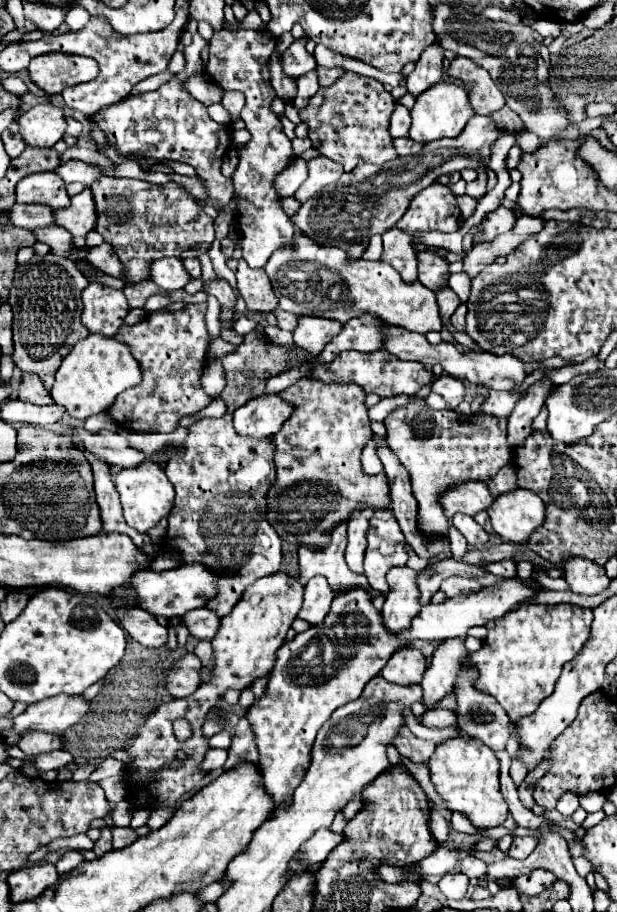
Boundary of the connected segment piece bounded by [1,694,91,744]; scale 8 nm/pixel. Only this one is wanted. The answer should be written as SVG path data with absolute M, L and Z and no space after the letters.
M61 694L61 696L47 698L43 702L29 706L23 714L19 714L15 718L13 732L1 732L1 736L5 736L9 744L17 744L19 736L29 730L41 730L41 732L61 736L67 728L75 726L85 716L89 704L91 702L85 700L83 694L81 696Z

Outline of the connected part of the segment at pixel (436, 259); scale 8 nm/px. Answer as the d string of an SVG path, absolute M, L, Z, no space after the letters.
M419 252L419 280L431 290L441 290L449 282L449 262L433 252Z

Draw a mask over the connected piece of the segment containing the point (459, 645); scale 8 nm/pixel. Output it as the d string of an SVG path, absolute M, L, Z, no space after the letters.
M443 640L429 662L429 668L425 670L425 676L421 680L423 696L425 696L425 708L431 708L441 696L449 694L455 686L457 674L461 670L461 660L467 656L467 648L463 640Z

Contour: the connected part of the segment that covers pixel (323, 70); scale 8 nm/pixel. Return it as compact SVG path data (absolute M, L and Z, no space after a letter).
M317 66L315 70L317 70L317 74L319 74L319 86L321 86L321 88L327 88L327 86L331 86L331 84L333 84L337 78L341 78L343 74L347 74L347 72L349 72L349 70L341 68L341 66L337 66L337 68Z

